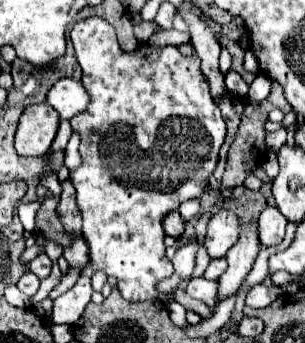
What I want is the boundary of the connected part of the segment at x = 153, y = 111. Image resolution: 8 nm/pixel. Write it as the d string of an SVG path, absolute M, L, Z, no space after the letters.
M102 42L98 44L96 48L90 48L90 46L82 46L82 50L78 50L78 62L80 62L80 68L82 68L82 84L90 96L90 102L88 102L88 108L80 114L76 114L70 124L74 130L80 132L80 156L82 156L82 164L70 172L70 182L74 184L76 188L76 200L78 200L78 206L80 206L80 212L82 212L82 236L88 244L88 256L90 256L90 262L88 262L88 268L82 270L80 274L80 280L74 284L74 288L70 288L64 296L58 296L54 300L54 308L52 308L52 314L50 314L50 322L54 324L74 324L86 304L90 302L90 296L92 296L92 284L90 284L90 278L96 270L108 274L108 276L114 276L118 280L118 288L120 288L120 294L130 300L130 302L142 302L146 298L152 298L152 300L166 300L164 294L160 294L156 290L156 284L162 282L164 278L172 276L172 262L166 260L164 256L164 228L162 228L162 222L164 218L172 212L172 210L178 210L182 202L190 200L190 198L200 198L208 186L208 178L210 174L214 172L216 164L218 164L218 150L224 142L224 136L226 136L226 124L222 120L222 114L220 114L220 108L212 102L212 96L208 92L208 84L204 84L204 76L200 72L200 58L198 56L182 56L180 50L176 46L148 46L148 44L140 44L134 52L122 52L120 48L116 46L110 46L108 42Z

